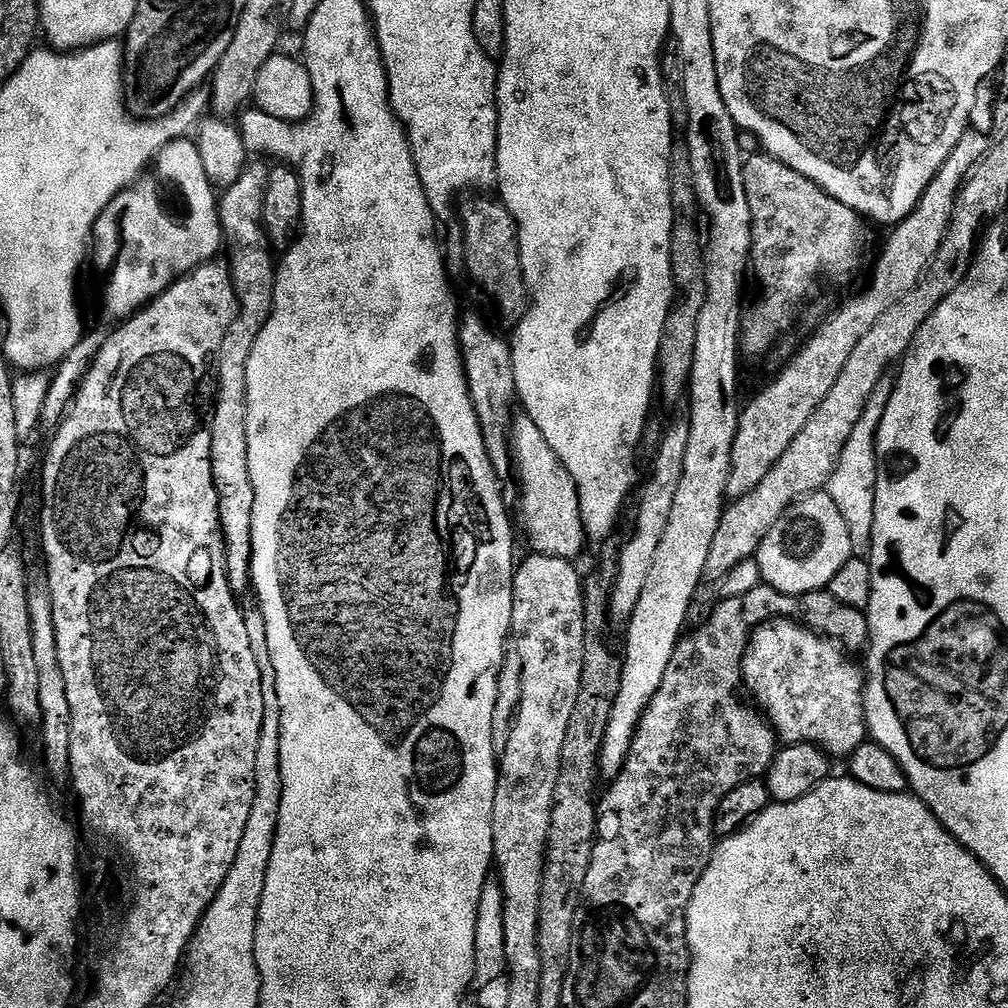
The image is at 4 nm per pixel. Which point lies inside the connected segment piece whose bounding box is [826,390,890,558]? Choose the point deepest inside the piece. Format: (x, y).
(852, 485)

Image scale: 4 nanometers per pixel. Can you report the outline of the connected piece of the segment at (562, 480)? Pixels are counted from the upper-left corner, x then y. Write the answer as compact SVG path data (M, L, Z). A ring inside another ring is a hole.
M527 414L513 419L510 429L510 444L514 456L520 459L520 476L524 479L524 516L528 519L528 536L537 553L542 556L557 556L568 561L579 561L584 552L584 519L578 498L578 486L562 466L558 454L550 450L550 442L542 438L542 430L534 426Z

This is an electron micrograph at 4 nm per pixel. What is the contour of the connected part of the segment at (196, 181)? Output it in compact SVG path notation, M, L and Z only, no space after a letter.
M185 138L169 142L135 185L115 196L108 209L100 215L99 223L102 228L104 224L113 246L120 248L116 252L116 261L112 264L112 273L108 276L108 285L104 288L104 308L112 316L135 316L141 308L151 304L155 297L165 292L177 277L191 272L201 264L209 263L219 248L221 251L218 192L202 166L199 147L195 143L191 144L190 140Z

